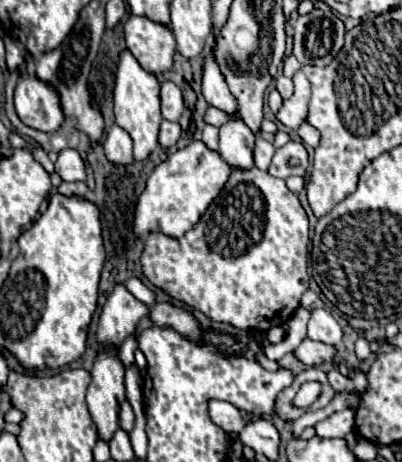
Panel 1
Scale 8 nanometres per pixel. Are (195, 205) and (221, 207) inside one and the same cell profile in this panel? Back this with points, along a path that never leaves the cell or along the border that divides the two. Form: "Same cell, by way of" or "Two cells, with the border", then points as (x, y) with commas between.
Two cells, with the border (186, 231), (189, 231), (198, 223), (201, 216), (207, 211), (207, 208), (209, 208), (212, 201), (218, 196), (218, 193), (222, 191), (228, 181)

